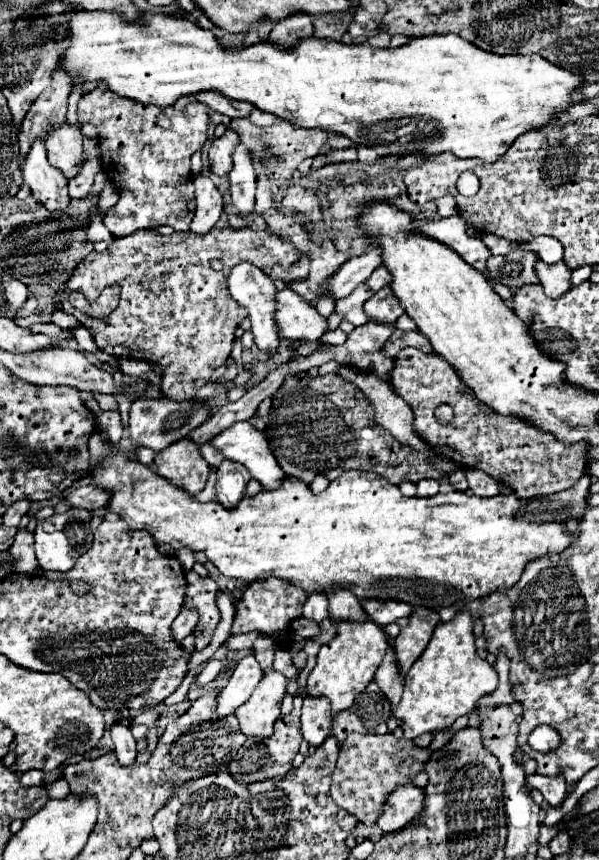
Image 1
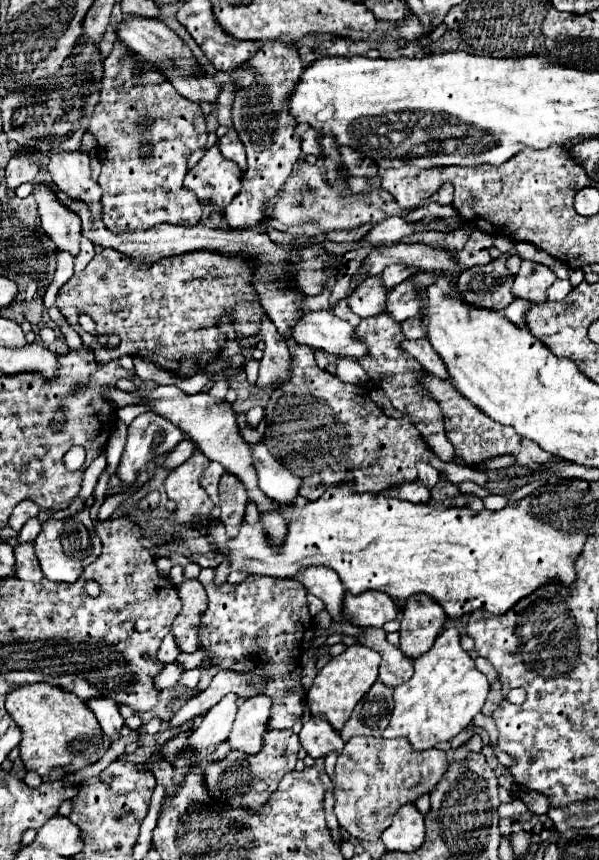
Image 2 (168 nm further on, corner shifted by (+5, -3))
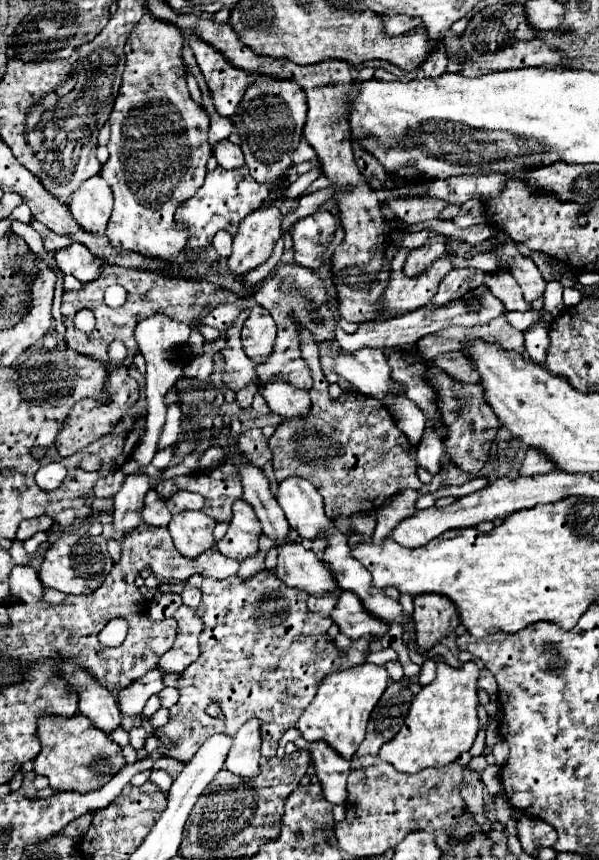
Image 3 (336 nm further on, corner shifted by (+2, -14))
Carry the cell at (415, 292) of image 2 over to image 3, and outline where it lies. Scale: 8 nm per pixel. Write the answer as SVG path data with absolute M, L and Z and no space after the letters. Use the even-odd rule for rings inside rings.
M464 267L464 269L448 271L448 275L444 275L444 279L438 285L432 305L434 307L448 305L450 301L460 299L460 295L464 295L466 291L480 287L482 281L484 281L484 271L480 271L480 269Z

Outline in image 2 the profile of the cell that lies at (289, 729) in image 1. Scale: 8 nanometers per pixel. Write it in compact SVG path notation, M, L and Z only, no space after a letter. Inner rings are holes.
M267 730L263 736L263 748L259 754L243 756L243 752L233 750L203 770L209 796L223 806L243 808L243 810L249 810L251 814L257 814L259 808L277 790L281 778L287 772L295 770L299 748L301 748L299 736L293 730Z

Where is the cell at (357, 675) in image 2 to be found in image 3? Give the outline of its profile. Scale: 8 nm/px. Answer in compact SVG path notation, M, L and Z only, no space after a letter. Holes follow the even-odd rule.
M364 663L346 671L332 673L322 681L314 701L302 713L296 727L302 731L306 741L326 741L342 757L350 759L356 747L362 743L366 721L386 687L388 687L388 673L382 665Z

